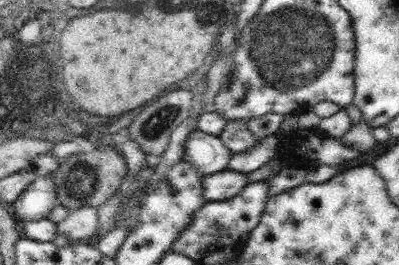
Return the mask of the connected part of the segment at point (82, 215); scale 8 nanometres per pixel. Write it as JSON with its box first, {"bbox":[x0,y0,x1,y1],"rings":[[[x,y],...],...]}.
{"bbox":[57,205,99,243],"rings":[[[83,205],[68,212],[67,218],[57,225],[57,232],[65,233],[71,242],[90,243],[99,226],[98,207]]]}

